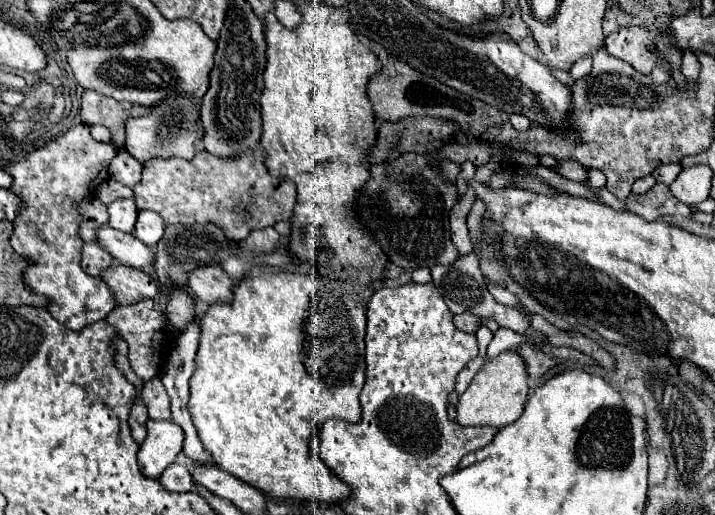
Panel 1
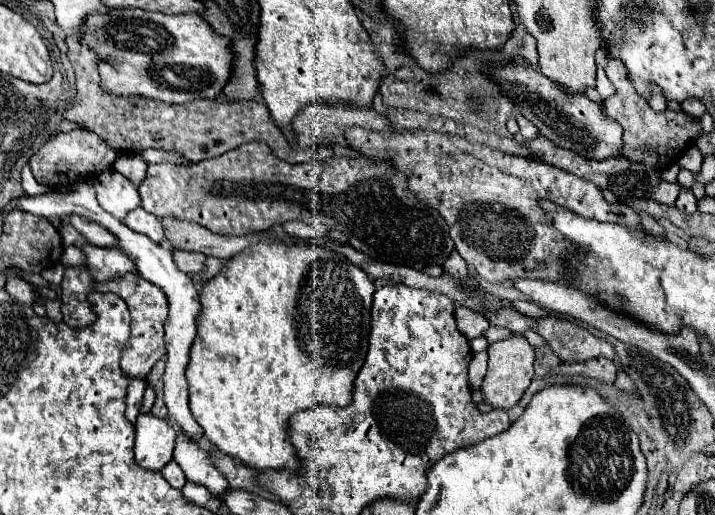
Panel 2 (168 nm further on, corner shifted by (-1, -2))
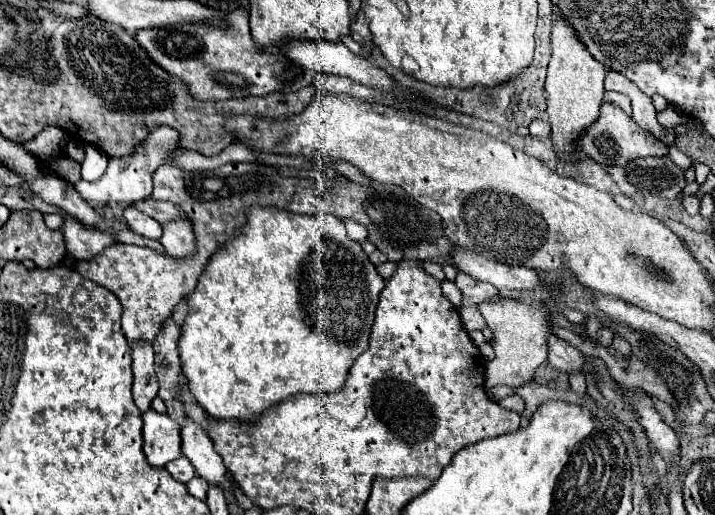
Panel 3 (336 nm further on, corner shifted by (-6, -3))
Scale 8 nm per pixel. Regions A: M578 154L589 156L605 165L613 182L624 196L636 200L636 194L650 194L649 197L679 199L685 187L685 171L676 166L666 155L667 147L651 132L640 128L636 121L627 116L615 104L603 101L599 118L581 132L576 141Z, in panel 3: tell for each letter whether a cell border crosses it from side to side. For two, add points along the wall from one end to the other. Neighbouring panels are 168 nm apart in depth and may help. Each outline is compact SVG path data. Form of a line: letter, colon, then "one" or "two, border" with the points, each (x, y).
A: two, border (663, 153), (646, 157), (635, 157), (623, 165), (610, 164), (606, 167)

